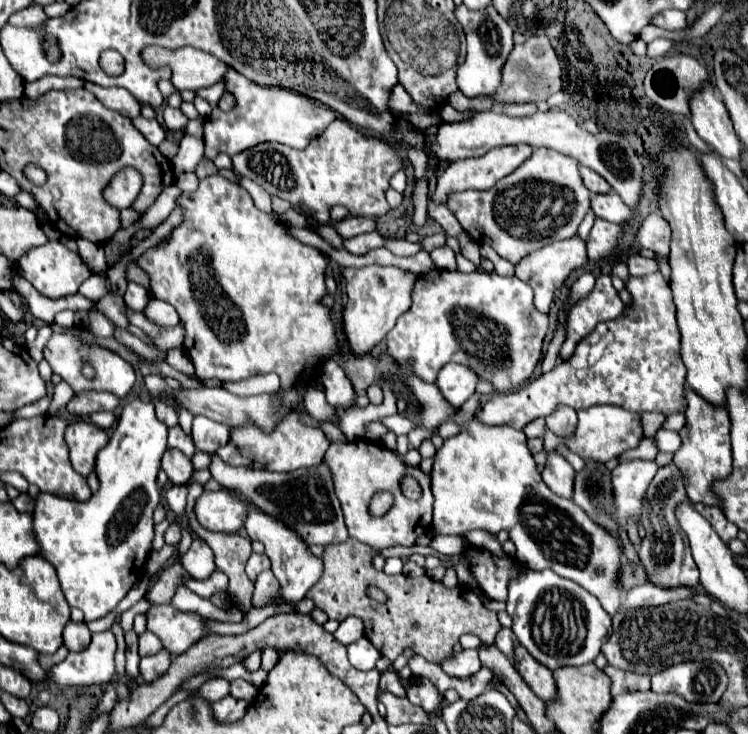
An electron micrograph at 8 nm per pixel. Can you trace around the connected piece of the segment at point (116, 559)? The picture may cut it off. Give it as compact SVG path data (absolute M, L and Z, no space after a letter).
M128 402L118 418L118 426L110 442L96 456L96 474L100 486L90 496L90 500L76 502L64 496L52 496L48 492L40 492L36 496L36 506L32 514L32 534L40 548L38 556L42 556L46 562L54 566L68 604L72 608L80 608L84 612L86 622L98 620L112 612L142 574L146 556L152 550L154 540L152 512L160 500L156 476L160 472L160 458L168 448L166 438L168 428L162 422L158 422L152 402Z

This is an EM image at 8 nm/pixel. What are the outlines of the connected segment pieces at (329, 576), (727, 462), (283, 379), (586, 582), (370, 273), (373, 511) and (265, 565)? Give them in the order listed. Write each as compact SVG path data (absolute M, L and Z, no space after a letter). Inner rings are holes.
M348 538L342 544L328 544L322 556L324 574L310 588L314 604L328 614L328 618L342 622L348 616L358 616L364 622L364 634L374 644L374 648L394 662L404 648L412 648L416 654L426 660L440 664L442 658L452 654L454 644L462 634L478 634L484 644L494 642L496 632L502 628L496 612L490 612L482 606L474 592L462 588L444 588L442 582L432 580L430 576L410 578L404 574L388 576L372 566L372 558L378 554L376 548L360 544L358 540ZM366 588L380 588L388 600L384 604L368 598Z
M686 390L686 424L680 430L682 446L674 454L674 464L686 478L686 492L692 504L702 502L708 506L722 506L722 500L714 494L712 484L716 480L728 478L732 474L732 452L730 452L730 420L726 408L716 408L708 404L704 398L696 396L696 392Z
M212 174L208 178L204 178L198 186L198 190L192 193L182 193L177 200L177 207L183 210L184 220L178 226L172 230L172 238L164 244L164 246L156 246L156 248L150 248L142 254L140 258L140 268L148 274L150 278L150 292L152 292L152 298L158 298L158 300L152 300L152 304L148 304L148 308L144 310L146 318L160 324L160 326L176 326L180 320L184 322L184 328L186 328L186 336L184 336L184 348L188 352L188 356L192 358L194 362L194 368L196 368L196 376L202 378L202 380L210 380L210 378L218 378L218 380L226 380L226 382L240 382L240 380L246 380L250 376L256 376L256 374L268 374L268 372L276 372L280 376L281 387L280 391L274 396L274 402L280 404L280 394L290 386L294 386L294 382L298 380L306 380L310 376L310 372L318 366L320 366L332 358L334 354L340 354L342 352L342 346L340 346L340 340L336 336L336 328L330 320L330 308L322 304L322 298L328 294L326 290L326 284L324 284L324 270L326 270L326 258L322 256L322 252L318 248L312 248L312 246L306 246L298 240L294 240L286 226L280 224L280 222L274 222L270 218L270 214L266 212L260 212L250 194L242 188L242 186L236 186L232 184L230 180L222 178L220 174Z
M470 418L460 434L444 440L444 446L434 456L430 476L434 494L434 534L462 536L470 528L498 534L506 528L510 540L514 540L518 548L516 558L522 564L532 570L548 568L580 584L600 600L608 614L618 610L624 590L616 584L622 564L622 552L618 550L616 538L594 524L572 500L548 492L526 446L524 432L508 426L480 424L480 420ZM532 506L548 510L548 516L538 516Z
M372 265L364 268L340 266L346 280L348 302L343 311L343 331L356 354L368 352L376 346L396 324L398 316L412 306L412 288L416 284L416 274L406 272L396 266Z
M379 491L370 501L369 512L373 516L382 516L391 508L393 502L394 498L391 493Z
M252 554L246 562L246 574L248 578L254 582L256 576L262 572L262 570L268 570L270 568L270 560L266 554Z

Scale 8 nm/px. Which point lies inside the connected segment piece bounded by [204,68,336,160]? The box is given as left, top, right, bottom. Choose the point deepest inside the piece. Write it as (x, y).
(262, 113)

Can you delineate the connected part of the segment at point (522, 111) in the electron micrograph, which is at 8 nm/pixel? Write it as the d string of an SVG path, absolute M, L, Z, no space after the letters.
M528 102L528 104L508 104L508 106L504 106L502 110L504 110L508 116L530 116L530 114L534 114L538 108L536 108L536 104Z

